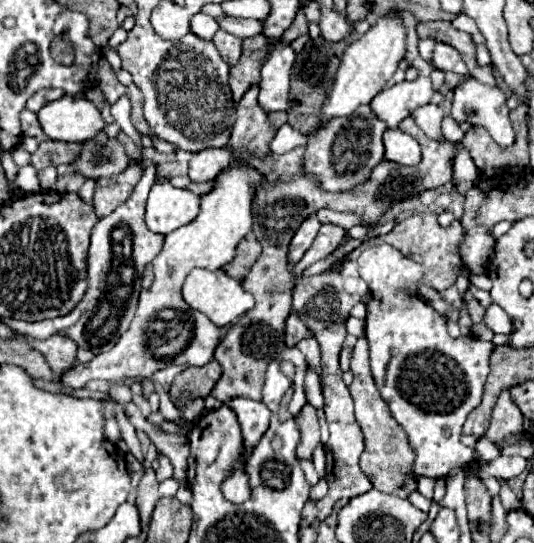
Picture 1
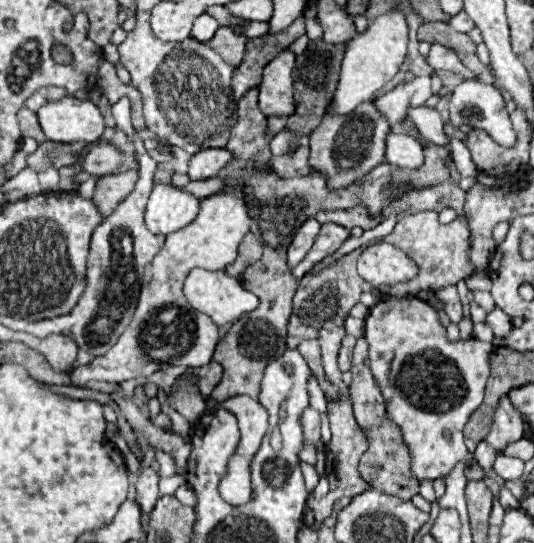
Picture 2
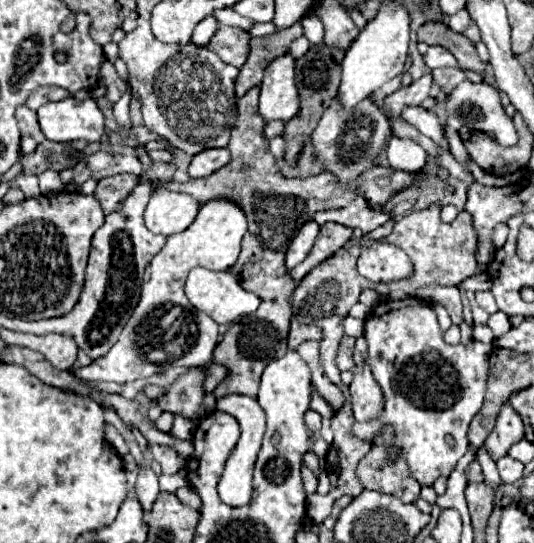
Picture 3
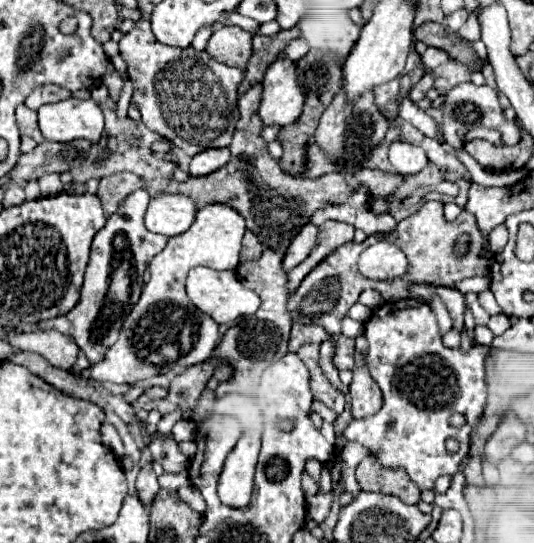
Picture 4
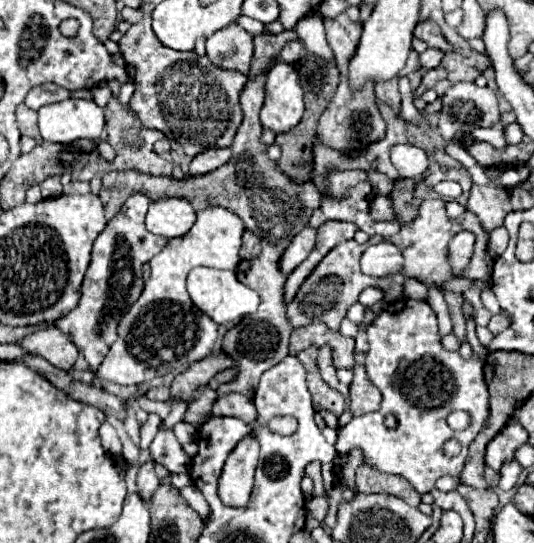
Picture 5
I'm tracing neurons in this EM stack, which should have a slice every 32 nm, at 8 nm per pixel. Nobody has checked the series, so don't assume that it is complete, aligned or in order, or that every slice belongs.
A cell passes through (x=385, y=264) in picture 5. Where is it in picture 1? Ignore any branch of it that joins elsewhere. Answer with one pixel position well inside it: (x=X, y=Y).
(x=431, y=381)

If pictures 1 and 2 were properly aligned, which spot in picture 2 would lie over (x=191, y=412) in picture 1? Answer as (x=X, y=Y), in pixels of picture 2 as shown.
(x=191, y=412)

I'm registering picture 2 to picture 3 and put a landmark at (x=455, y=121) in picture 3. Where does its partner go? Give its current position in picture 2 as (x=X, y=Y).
(x=455, y=121)

